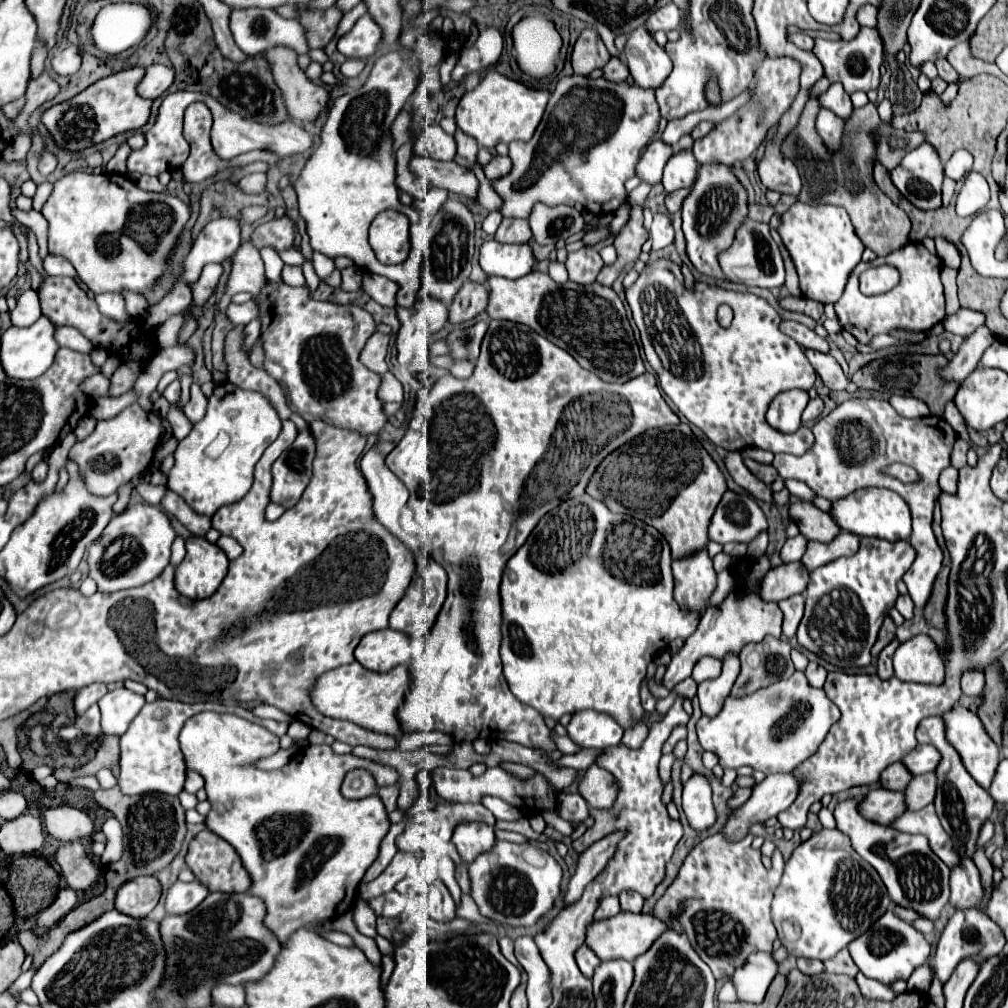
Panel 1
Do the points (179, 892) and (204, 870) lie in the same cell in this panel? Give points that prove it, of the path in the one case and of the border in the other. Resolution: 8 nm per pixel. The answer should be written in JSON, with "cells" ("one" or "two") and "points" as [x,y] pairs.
{"cells":"two","points":[[193,878],[195,880],[201,881],[204,885],[206,885],[208,889],[211,889],[211,892]]}

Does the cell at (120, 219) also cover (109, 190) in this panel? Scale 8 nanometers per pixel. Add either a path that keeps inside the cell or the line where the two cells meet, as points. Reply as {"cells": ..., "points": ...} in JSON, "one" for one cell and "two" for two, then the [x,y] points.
{"cells":"one","points":[[119,204]]}

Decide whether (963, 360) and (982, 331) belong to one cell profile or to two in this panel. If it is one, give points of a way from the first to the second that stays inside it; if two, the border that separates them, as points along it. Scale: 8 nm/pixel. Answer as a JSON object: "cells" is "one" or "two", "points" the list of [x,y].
{"cells":"one","points":[[969,346]]}

